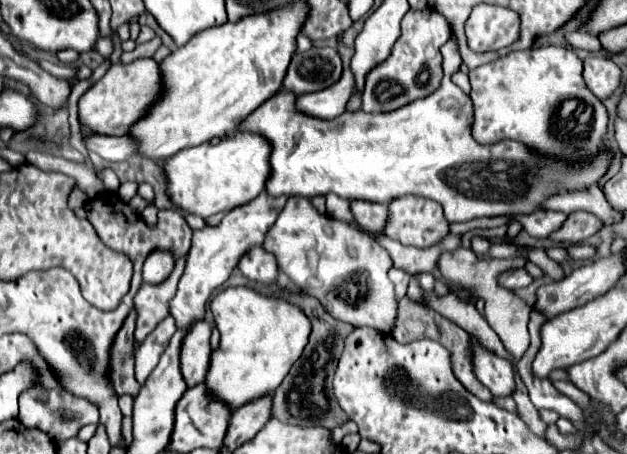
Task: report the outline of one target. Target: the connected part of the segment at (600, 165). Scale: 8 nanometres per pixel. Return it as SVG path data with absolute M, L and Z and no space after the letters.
M453 33L440 50L443 56L444 76L439 90L435 90L433 94L425 98L409 102L407 106L401 106L399 110L393 110L389 114L363 114L363 110L357 110L355 114L345 112L333 120L307 118L307 114L299 114L299 110L295 110L297 94L291 94L289 90L281 90L275 96L271 96L271 100L263 102L253 114L249 114L239 124L237 130L259 134L271 144L271 154L269 154L271 172L265 184L267 194L271 196L301 194L301 196L313 198L317 194L335 192L337 196L343 196L343 198L351 198L351 200L359 198L359 200L381 202L381 204L391 202L391 198L413 194L413 196L423 196L423 198L431 198L439 202L449 222L469 222L473 218L483 218L483 216L531 214L549 196L583 188L587 184L599 182L605 176L609 168L607 150L601 152L591 164L573 166L571 170L569 164L561 164L557 160L543 158L543 156L539 158L539 154L531 152L529 148L525 148L523 144L515 140L503 140L495 146L477 144L471 136L471 124L473 124L471 98L463 90L459 90L459 86L451 82L452 74L462 63Z

